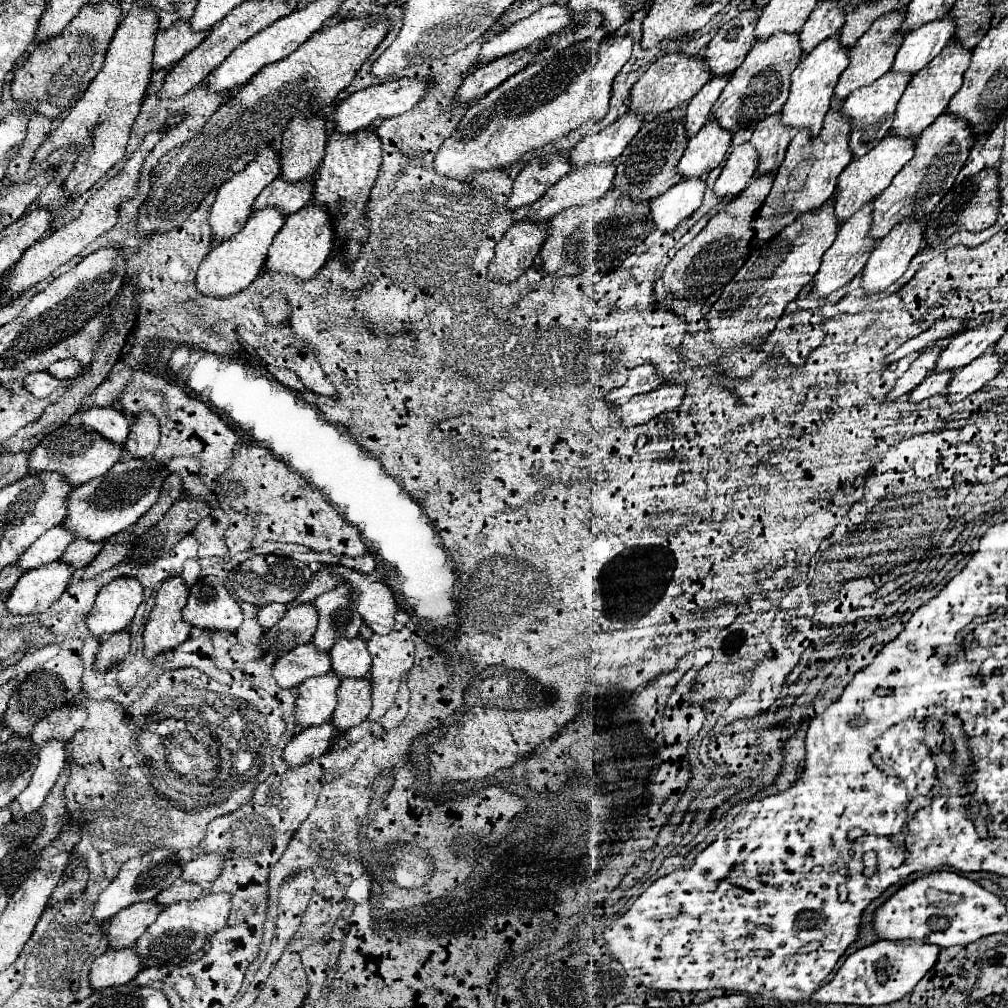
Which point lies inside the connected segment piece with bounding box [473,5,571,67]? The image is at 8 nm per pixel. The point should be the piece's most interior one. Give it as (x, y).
(549, 19)

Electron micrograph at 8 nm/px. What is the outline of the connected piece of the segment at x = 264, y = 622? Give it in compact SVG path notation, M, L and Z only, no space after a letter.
M271 603L271 605L263 605L259 607L259 613L257 613L257 621L263 629L269 629L273 627L283 615L285 615L287 607L283 603Z

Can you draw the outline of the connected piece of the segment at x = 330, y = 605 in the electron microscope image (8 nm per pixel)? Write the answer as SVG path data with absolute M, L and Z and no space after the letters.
M341 583L333 591L321 595L313 605L319 613L319 625L313 635L313 645L317 651L327 653L335 641L353 639L359 635L363 621L349 601L347 583Z

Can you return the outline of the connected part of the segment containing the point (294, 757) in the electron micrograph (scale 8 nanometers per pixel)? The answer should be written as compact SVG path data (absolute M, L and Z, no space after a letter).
M323 723L317 727L309 727L303 733L297 733L283 751L283 763L287 767L299 767L315 757L321 757L335 737L335 727L331 723Z

